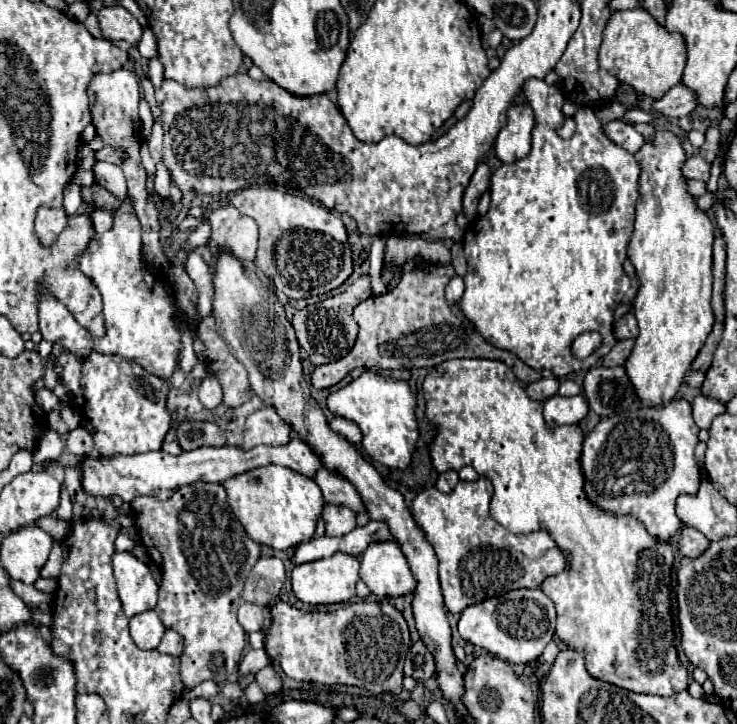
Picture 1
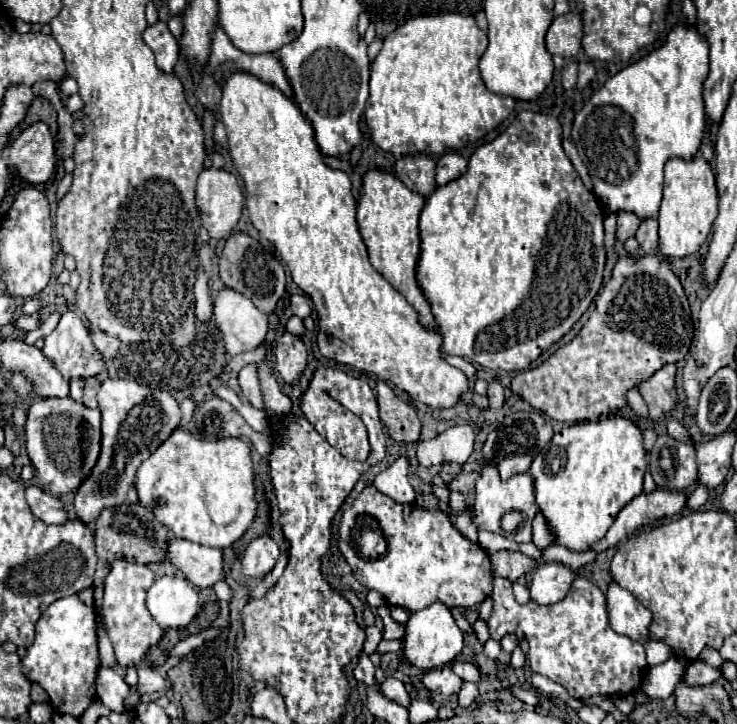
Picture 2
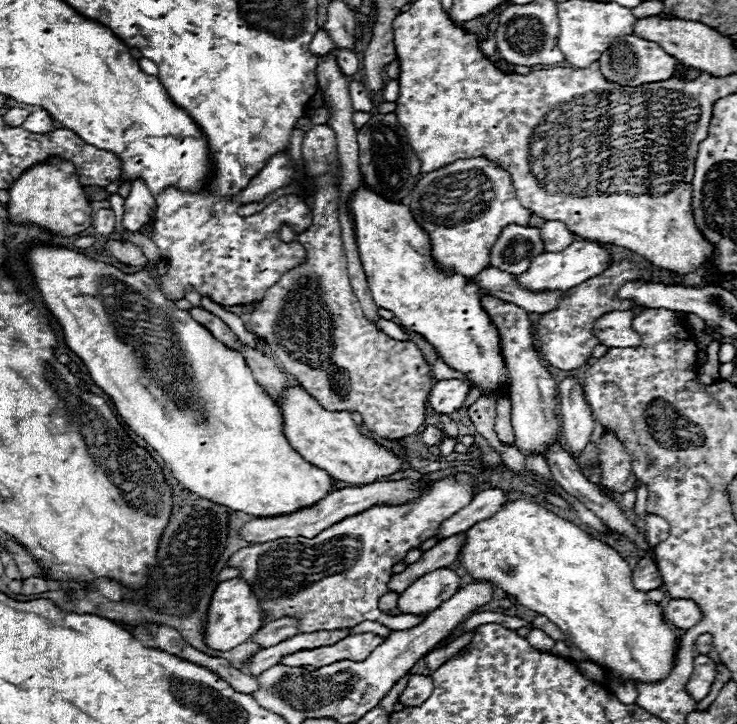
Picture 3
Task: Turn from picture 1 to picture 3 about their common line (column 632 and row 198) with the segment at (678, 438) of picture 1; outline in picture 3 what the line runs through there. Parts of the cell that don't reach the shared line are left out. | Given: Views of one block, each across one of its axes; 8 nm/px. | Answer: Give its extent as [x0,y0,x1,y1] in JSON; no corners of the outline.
[410,156,532,276]

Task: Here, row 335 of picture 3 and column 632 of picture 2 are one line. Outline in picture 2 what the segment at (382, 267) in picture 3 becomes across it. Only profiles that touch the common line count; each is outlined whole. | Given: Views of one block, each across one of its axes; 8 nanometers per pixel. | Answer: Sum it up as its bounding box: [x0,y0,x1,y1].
[530,416,646,550]

